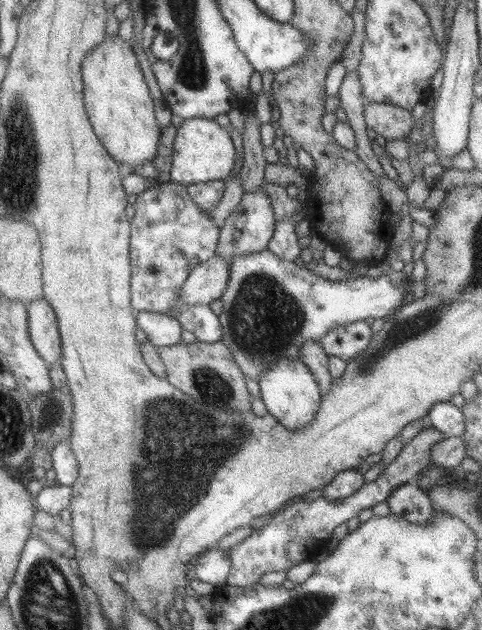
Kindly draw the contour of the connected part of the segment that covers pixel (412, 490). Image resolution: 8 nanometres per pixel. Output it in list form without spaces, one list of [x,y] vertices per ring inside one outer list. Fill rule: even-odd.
[[[415,482],[398,485],[388,493],[386,502],[394,514],[420,524],[426,524],[435,511],[427,494]]]

